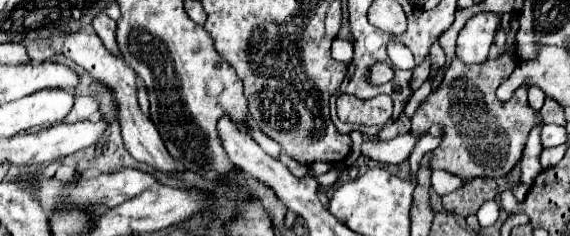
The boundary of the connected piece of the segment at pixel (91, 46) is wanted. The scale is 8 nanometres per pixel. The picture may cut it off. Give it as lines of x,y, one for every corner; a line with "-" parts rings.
71,32
69,36
63,36
63,48
61,52
71,58
77,66
81,66
95,82
107,86
113,94
115,106
117,106
117,120
121,126
121,134
123,134
123,142
125,148
129,150
129,154
137,160
137,162
145,162
147,166
151,166
153,170
165,172
165,174
179,174
181,170
175,166
173,158
169,156
169,152
165,150
163,140
159,138
159,132
155,128
155,124
141,114
139,104
137,104
137,74
125,64
123,58
115,58
99,40
97,34
87,34
87,32

